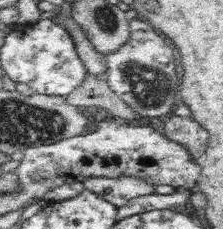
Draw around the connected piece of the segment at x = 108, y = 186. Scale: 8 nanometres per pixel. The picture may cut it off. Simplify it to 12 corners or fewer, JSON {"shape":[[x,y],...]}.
{"shape":[[135,175],[82,177],[85,189],[118,207],[156,195],[156,186]]}

